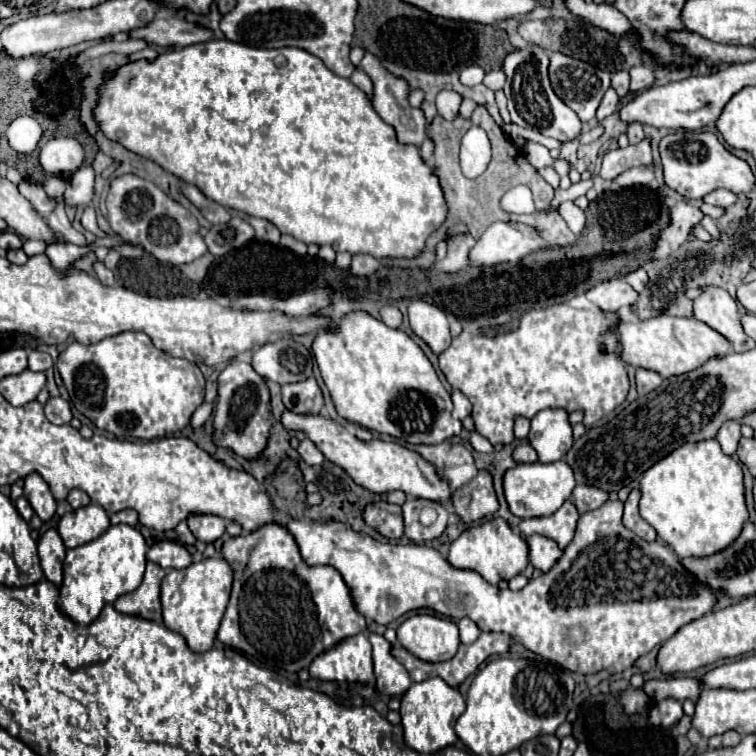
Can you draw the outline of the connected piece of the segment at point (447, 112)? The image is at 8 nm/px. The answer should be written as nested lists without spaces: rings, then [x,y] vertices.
[[[441,91],[437,95],[437,113],[451,121],[451,119],[457,119],[459,117],[459,107],[461,107],[461,101],[463,97],[457,93],[457,91]]]

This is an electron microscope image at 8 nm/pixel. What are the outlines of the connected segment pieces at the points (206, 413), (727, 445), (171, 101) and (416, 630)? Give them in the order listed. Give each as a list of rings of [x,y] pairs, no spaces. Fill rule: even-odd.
[[[203,403],[191,417],[191,427],[193,429],[199,429],[207,419],[211,417],[211,403]]]
[[[727,421],[727,423],[723,423],[723,427],[721,427],[719,433],[717,433],[717,441],[721,443],[721,449],[723,449],[727,455],[733,455],[733,453],[737,451],[739,439],[741,439],[741,425],[739,425],[737,421]]]
[[[211,39],[205,43],[189,45],[183,49],[171,49],[167,53],[157,55],[155,61],[139,59],[125,63],[123,67],[105,73],[103,83],[97,89],[97,101],[93,107],[93,119],[97,121],[103,135],[125,149],[157,163],[165,171],[183,179],[185,183],[197,185],[197,189],[213,199],[215,203],[243,211],[253,217],[261,217],[271,221],[281,233],[287,233],[303,243],[331,245],[337,253],[369,253],[377,259],[381,257],[415,257],[423,251],[425,239],[445,221],[447,203],[443,199],[439,179],[429,165],[419,157],[419,149],[413,145],[397,143],[395,129],[387,125],[373,109],[369,99],[361,89],[357,89],[349,79],[343,79],[331,73],[321,59],[315,55],[297,49],[297,47],[281,47],[281,49],[257,49],[243,43],[235,43],[229,39]]]
[[[414,614],[397,627],[397,641],[415,657],[439,663],[455,655],[459,647],[459,629],[451,619]]]

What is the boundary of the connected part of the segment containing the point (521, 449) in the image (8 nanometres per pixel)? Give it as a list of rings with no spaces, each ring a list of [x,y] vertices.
[[[521,443],[519,447],[515,447],[513,451],[513,459],[517,463],[537,463],[537,451],[529,445],[529,443]]]

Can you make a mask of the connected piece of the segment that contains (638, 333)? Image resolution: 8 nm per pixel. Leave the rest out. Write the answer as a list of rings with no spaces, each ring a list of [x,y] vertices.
[[[659,315],[647,321],[621,321],[621,325],[613,325],[617,333],[621,333],[623,339],[623,361],[631,363],[633,367],[643,367],[659,373],[661,377],[673,377],[693,371],[695,367],[701,367],[711,357],[727,355],[731,353],[731,343],[719,335],[713,327],[709,327],[703,321],[697,319],[685,319],[685,317],[671,317],[671,315]]]

